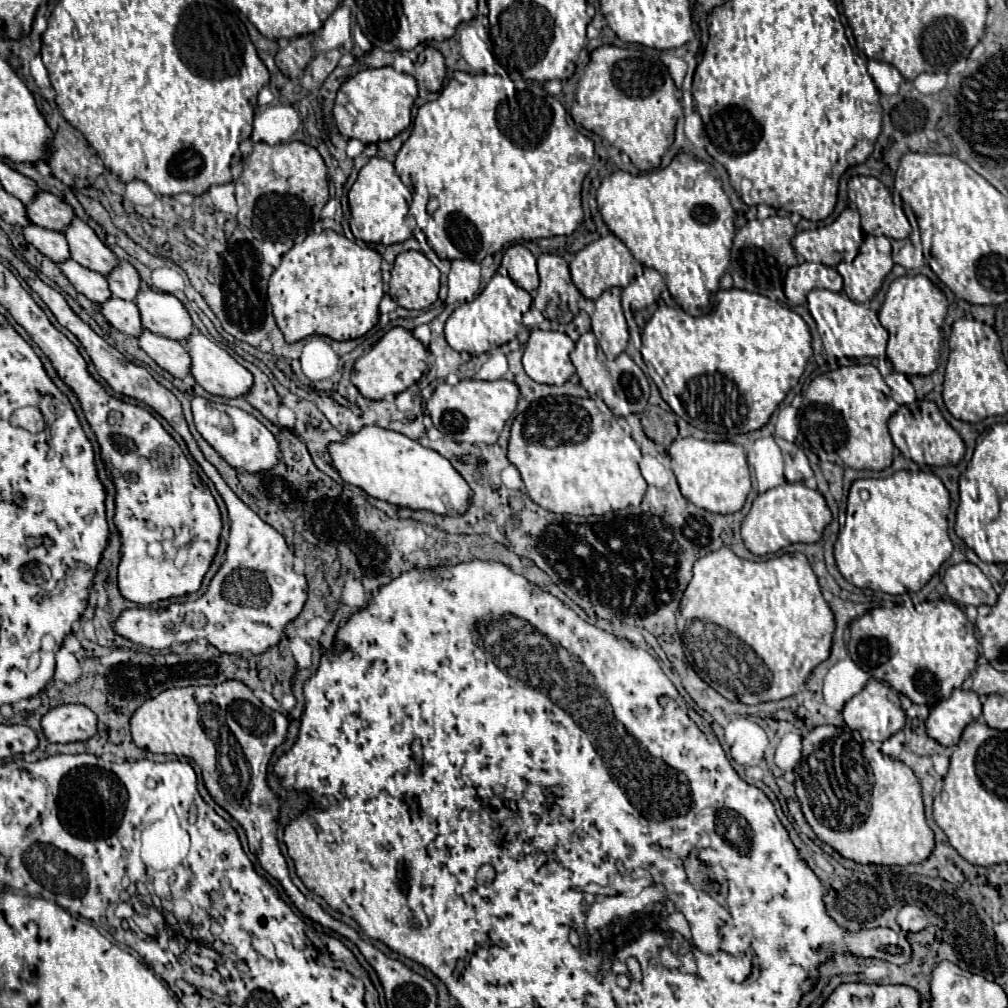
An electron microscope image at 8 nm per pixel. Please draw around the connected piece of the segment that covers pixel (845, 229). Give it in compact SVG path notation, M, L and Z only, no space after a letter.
M844 209L832 225L796 233L792 247L808 262L836 267L842 261L852 261L862 241L858 211Z

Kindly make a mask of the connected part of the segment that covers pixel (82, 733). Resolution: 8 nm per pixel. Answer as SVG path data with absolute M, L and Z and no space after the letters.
M60 705L42 717L42 729L52 743L88 741L98 733L98 717L86 705Z

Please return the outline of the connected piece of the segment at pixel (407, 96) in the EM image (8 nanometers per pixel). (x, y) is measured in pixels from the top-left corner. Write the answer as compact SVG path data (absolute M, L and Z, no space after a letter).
M394 67L364 69L350 77L342 91L338 91L334 117L340 133L350 139L360 139L364 143L388 141L400 131L404 131L412 121L412 105L418 97L416 79L408 73L398 73Z

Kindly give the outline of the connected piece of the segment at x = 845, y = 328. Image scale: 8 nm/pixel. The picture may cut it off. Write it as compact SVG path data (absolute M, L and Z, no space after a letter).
M814 289L808 293L808 311L818 325L824 351L828 358L834 360L838 366L852 366L860 357L884 357L886 355L888 333L880 325L876 313L872 313L866 305L854 303L842 293Z

